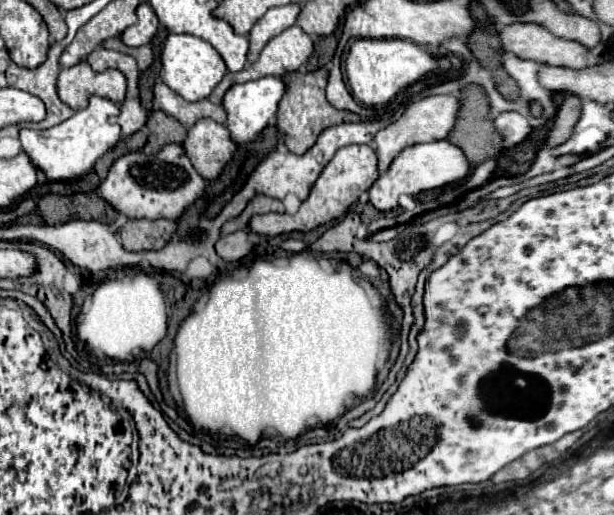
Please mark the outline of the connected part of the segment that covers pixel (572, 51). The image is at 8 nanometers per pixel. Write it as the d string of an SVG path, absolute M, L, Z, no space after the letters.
M513 23L501 33L501 43L505 51L515 53L521 59L531 59L547 65L561 65L569 69L587 67L585 55L587 47L577 41L559 39L549 29L537 23Z

